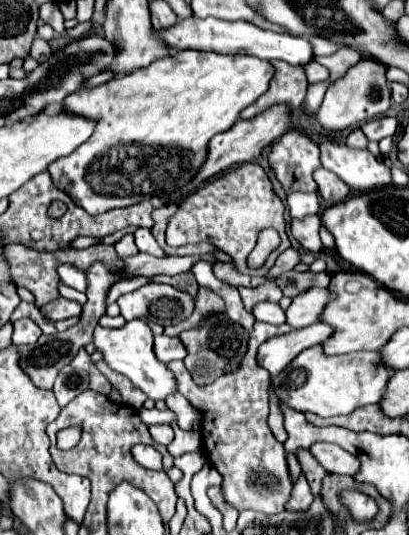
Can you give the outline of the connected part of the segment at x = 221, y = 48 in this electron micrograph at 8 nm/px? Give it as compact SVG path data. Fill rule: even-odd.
M187 18L163 30L159 36L169 44L169 48L177 48L177 50L193 48L193 50L211 50L219 54L249 54L249 56L257 56L263 60L285 60L293 66L297 64L305 66L307 62L313 60L311 44L307 42L307 38L291 36L291 34L277 34L271 30L263 30L251 22L243 22L243 20L227 22L227 20L217 20L217 18L205 18L205 20Z

